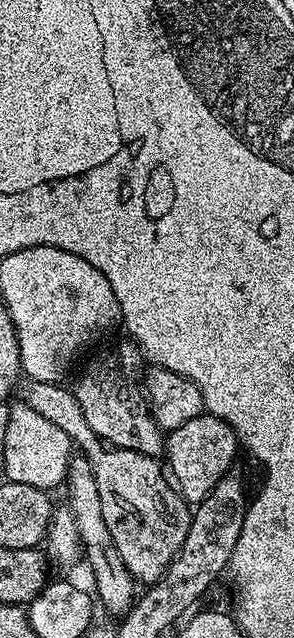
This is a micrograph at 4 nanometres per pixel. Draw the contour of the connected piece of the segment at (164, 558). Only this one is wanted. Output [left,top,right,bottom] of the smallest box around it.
[21,380,191,585]

